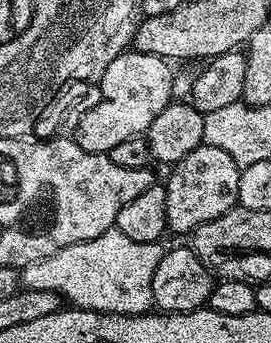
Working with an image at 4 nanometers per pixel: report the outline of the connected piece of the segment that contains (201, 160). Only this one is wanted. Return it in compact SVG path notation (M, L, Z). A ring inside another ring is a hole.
M202 143L187 158L168 169L169 177L163 180L167 194L166 229L172 232L191 234L199 226L227 214L238 207L239 178L242 168L223 150Z

